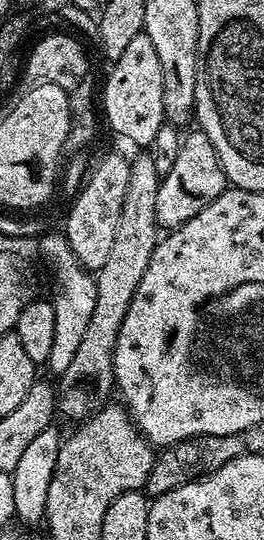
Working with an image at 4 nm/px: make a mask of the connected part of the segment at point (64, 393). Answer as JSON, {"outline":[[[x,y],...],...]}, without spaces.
{"outline":[[[148,155],[133,158],[130,161],[128,175],[128,195],[124,195],[124,211],[120,211],[120,227],[116,227],[116,239],[112,242],[112,251],[108,255],[104,267],[96,270],[96,307],[93,308],[92,319],[89,320],[80,347],[73,356],[72,363],[56,381],[56,409],[73,423],[81,423],[97,413],[103,405],[111,400],[110,392],[116,389],[114,380],[114,352],[116,341],[120,335],[120,327],[124,323],[124,315],[128,315],[128,303],[132,303],[132,295],[136,295],[136,287],[140,287],[140,279],[144,279],[144,271],[148,271],[148,263],[152,259],[152,251],[160,240],[160,226],[156,219],[156,191],[159,183],[156,163]]]}

